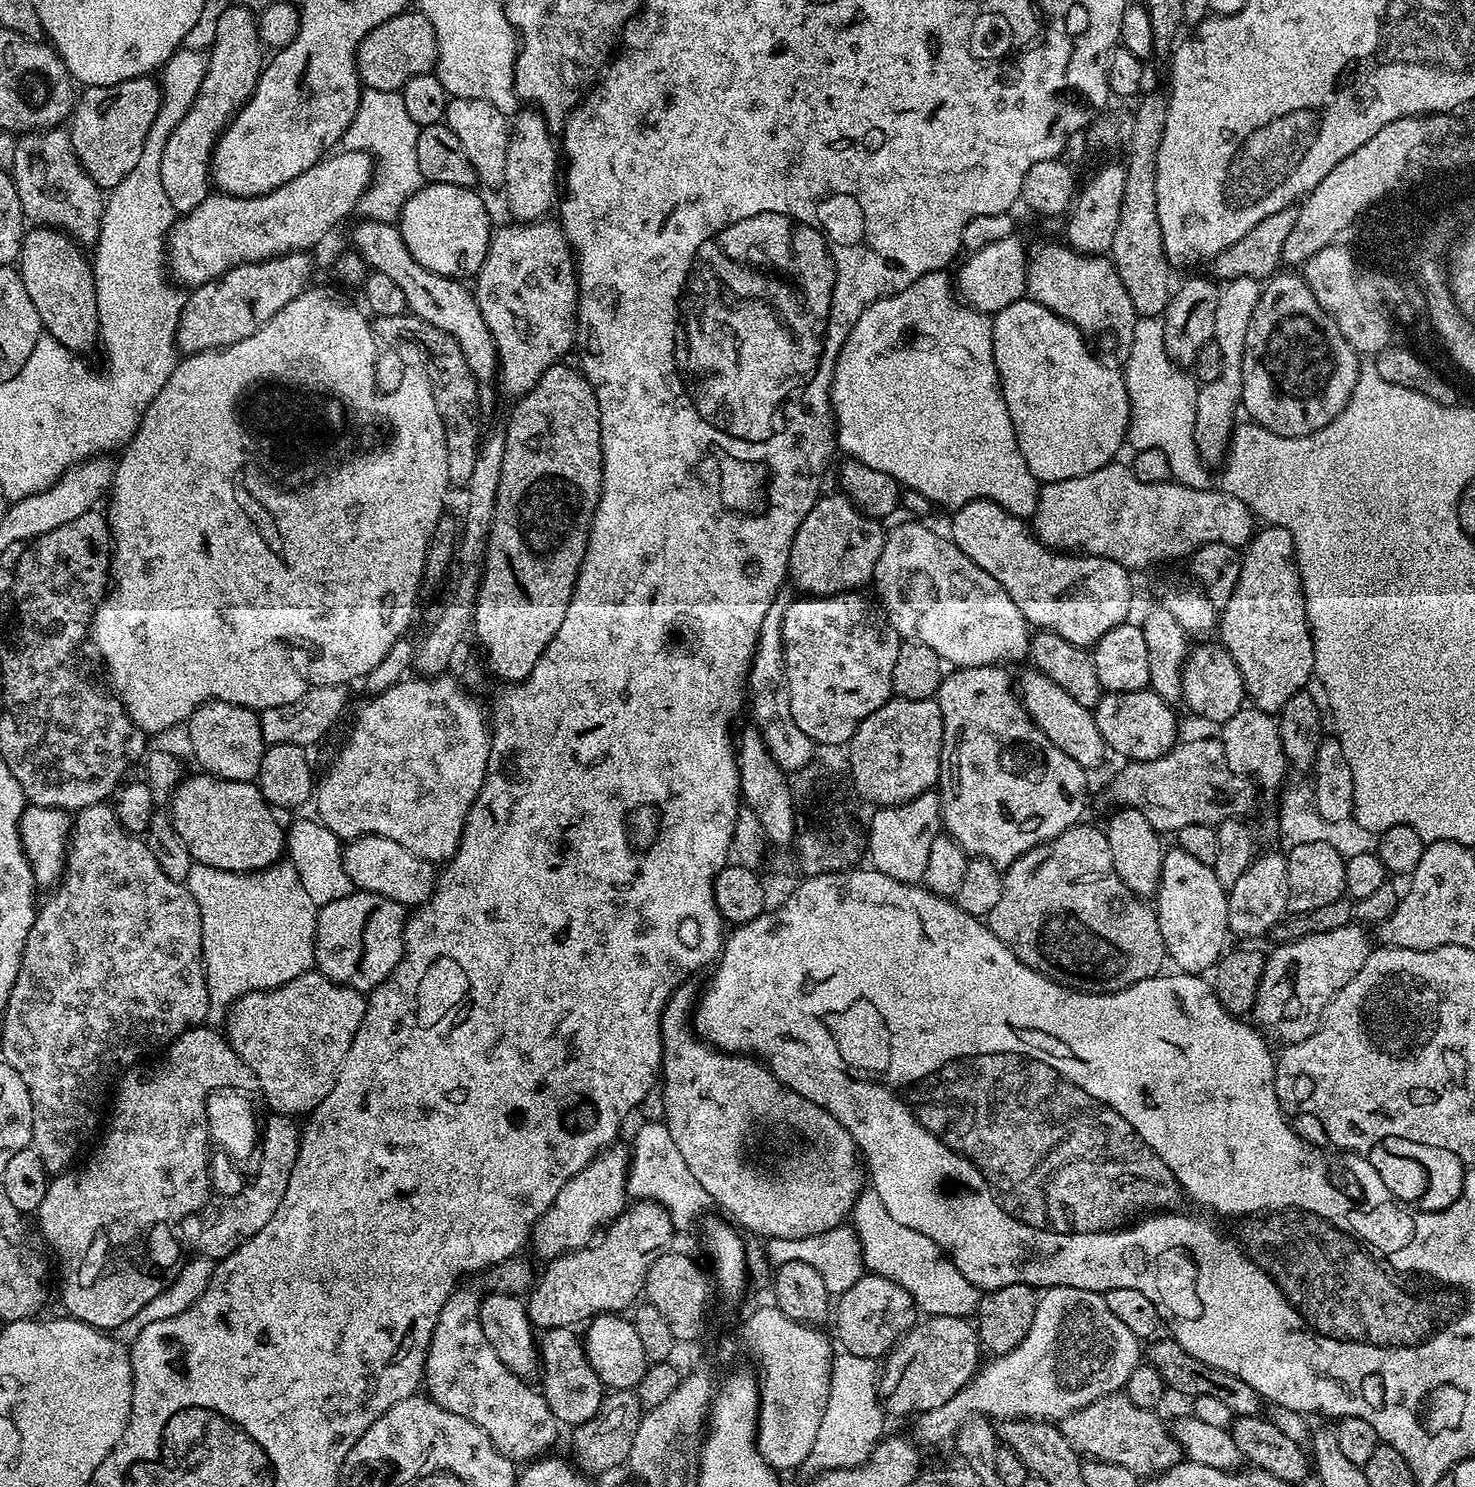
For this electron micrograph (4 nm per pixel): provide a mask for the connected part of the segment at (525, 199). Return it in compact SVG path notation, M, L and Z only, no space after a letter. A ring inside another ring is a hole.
M520 110L515 113L514 123L511 125L511 128L510 128L510 135L508 137L508 149L506 150L506 178L504 179L504 186L502 189L503 195L504 194L508 195L508 208L510 211L512 211L511 219L516 222L527 222L530 220L539 220L542 217L545 217L548 213L551 213L551 212L548 212L551 210L551 208L553 211L554 201L557 199L557 196L558 196L558 188L556 192L556 156L558 160L557 141L556 141L556 144L554 141L552 141L553 133L550 131L548 124L544 121L544 116L539 112L539 110L527 110L528 112L524 112L524 111L525 110Z

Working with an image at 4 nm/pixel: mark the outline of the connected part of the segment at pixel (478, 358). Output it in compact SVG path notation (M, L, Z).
M361 219L359 223L352 228L351 247L360 253L369 269L387 274L393 282L398 282L399 288L406 294L409 313L430 322L430 326L438 326L438 330L446 330L446 334L450 334L450 338L454 338L454 342L462 346L462 354L466 354L470 370L476 375L477 381L484 382L480 384L480 407L488 410L496 396L498 397L497 389L493 385L492 389L484 381L497 379L496 347L494 338L478 310L473 289L469 285L467 288L464 285L467 283L459 279L434 274L426 270L426 266L416 262L395 223L367 219Z

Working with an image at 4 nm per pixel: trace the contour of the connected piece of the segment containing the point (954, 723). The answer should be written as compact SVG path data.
M979 664L977 668L957 667L949 676L947 673L941 679L940 689L934 697L936 704L942 710L942 726L944 727L938 781L940 819L943 831L954 837L958 846L962 846L962 850L967 852L969 857L988 860L1000 870L1008 869L1022 854L1053 840L1058 834L1062 834L1067 828L1077 823L1083 817L1080 815L1084 812L1084 799L1088 796L1088 780L1084 777L1087 776L1085 768L1078 766L1078 762L1074 762L1074 758L1062 754L1062 750L1058 750L1058 746L1054 746L1054 742L1050 742L1050 738L1046 738L1046 734L1042 734L1042 730L1038 730L1038 726L1028 717L1028 711L1024 709L1017 689L1014 687L1013 677L1011 680L1003 672L1004 670L1003 667L991 664Z

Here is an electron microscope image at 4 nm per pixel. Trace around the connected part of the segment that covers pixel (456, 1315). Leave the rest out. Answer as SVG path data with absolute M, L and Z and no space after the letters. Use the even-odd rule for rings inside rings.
M457 1287L446 1298L432 1331L428 1357L424 1363L423 1387L428 1399L450 1414L462 1414L478 1425L506 1459L517 1466L541 1459L556 1440L558 1421L546 1402L543 1391L524 1388L525 1381L515 1376L494 1354L480 1325L481 1293Z

